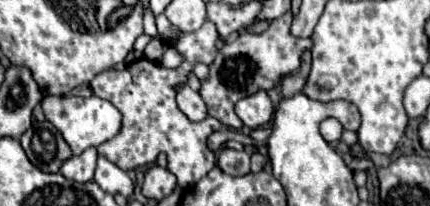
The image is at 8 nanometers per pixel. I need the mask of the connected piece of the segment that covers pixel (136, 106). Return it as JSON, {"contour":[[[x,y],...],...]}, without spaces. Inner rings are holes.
{"contour":[[[204,22],[200,30],[180,34],[180,40],[172,42],[172,46],[186,58],[180,68],[166,70],[152,60],[142,58],[126,68],[108,70],[96,76],[92,80],[94,94],[112,102],[122,114],[120,132],[112,140],[100,144],[98,154],[108,158],[122,170],[134,170],[156,162],[156,156],[164,152],[168,156],[168,170],[178,178],[180,188],[192,188],[202,176],[206,176],[216,164],[214,154],[208,150],[207,138],[214,131],[221,130],[223,125],[211,116],[199,123],[190,122],[186,114],[176,108],[176,86],[186,82],[186,74],[194,68],[196,62],[212,64],[218,54],[216,42],[216,26],[212,22]]]}

